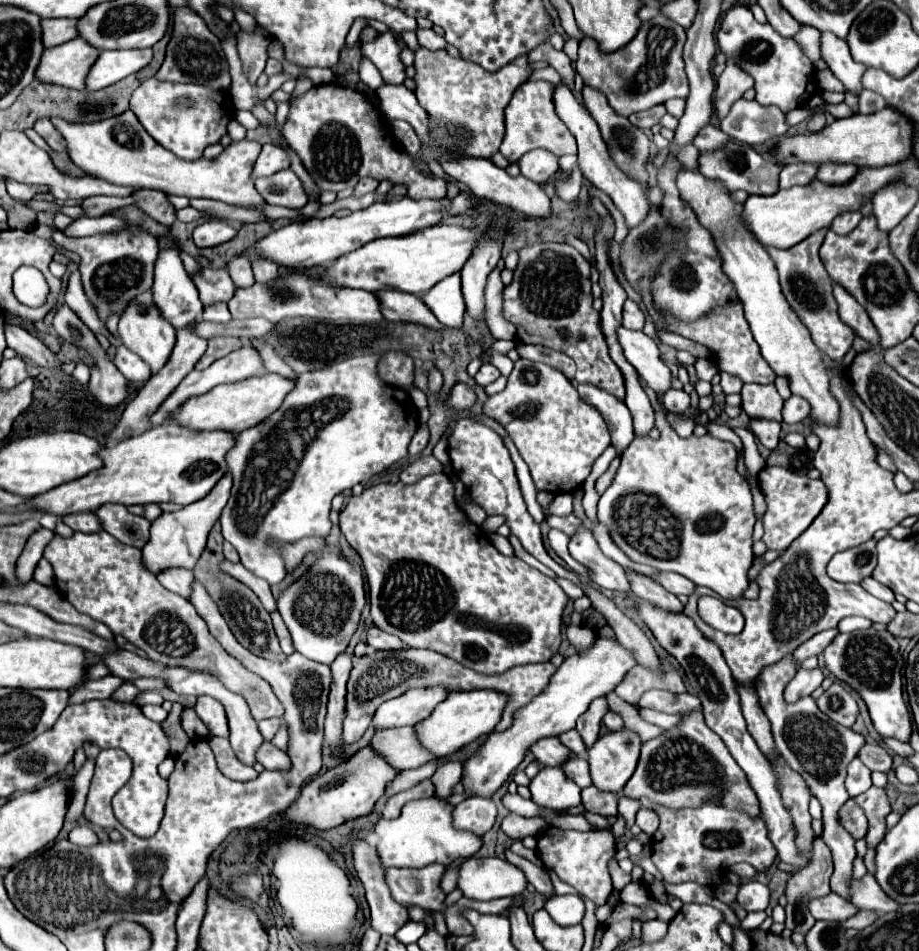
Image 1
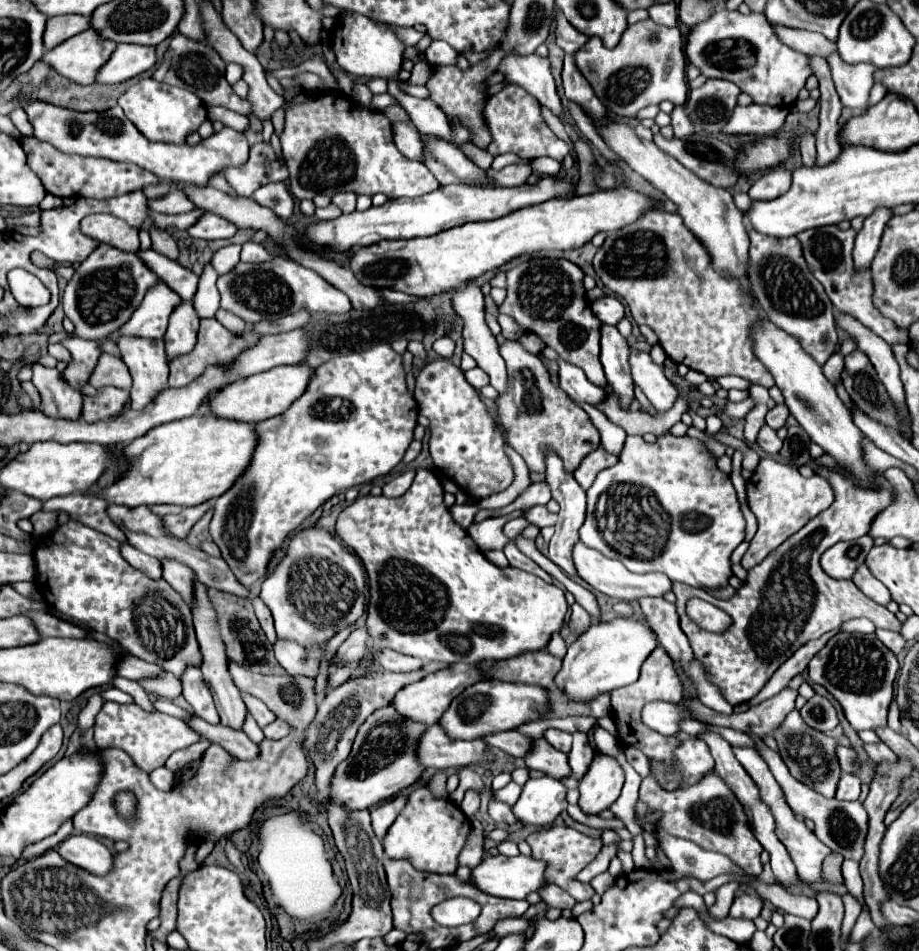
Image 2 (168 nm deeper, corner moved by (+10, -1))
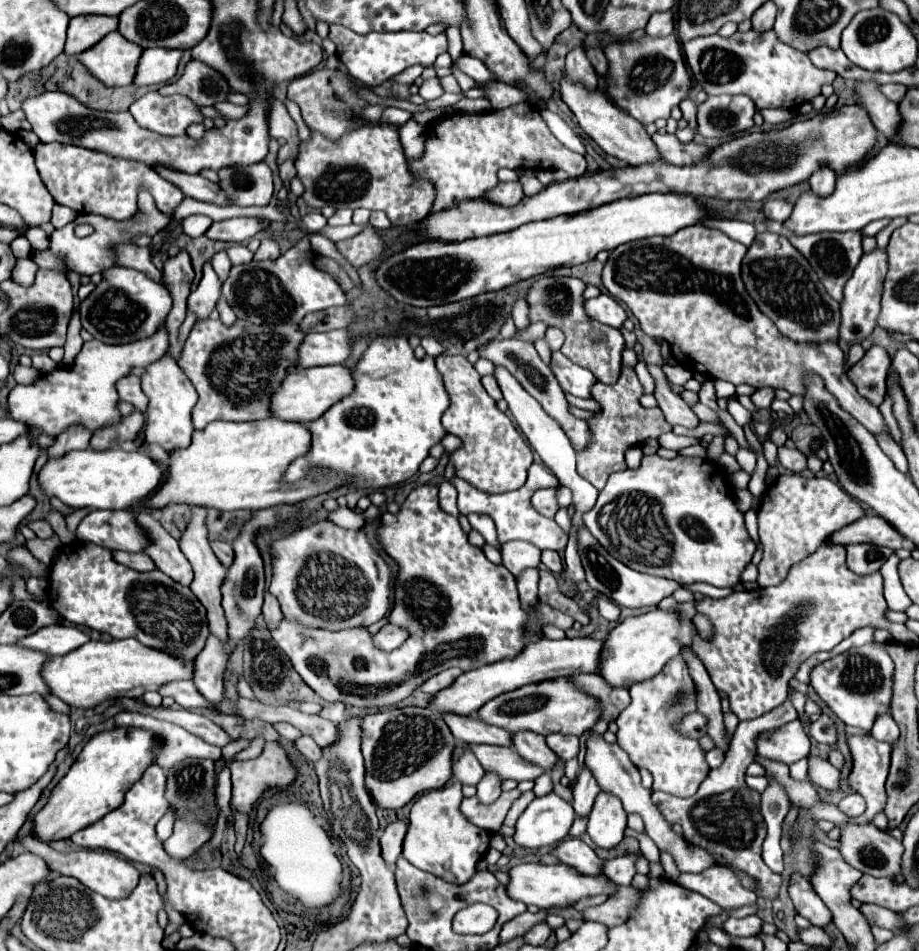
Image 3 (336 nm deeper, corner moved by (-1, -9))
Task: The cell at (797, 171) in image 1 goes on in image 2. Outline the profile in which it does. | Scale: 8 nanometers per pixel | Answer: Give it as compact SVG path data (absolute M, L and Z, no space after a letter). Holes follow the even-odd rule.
M775 167L767 173L761 175L759 181L753 183L753 187L749 189L749 197L753 201L767 201L767 199L775 199L781 197L783 193L787 193L791 187L791 173L785 171L783 167Z

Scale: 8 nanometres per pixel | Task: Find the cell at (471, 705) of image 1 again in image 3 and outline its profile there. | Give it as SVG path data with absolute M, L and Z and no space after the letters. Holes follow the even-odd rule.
M560 677L556 681L540 681L540 683L524 685L516 691L502 693L490 699L488 703L484 703L474 713L476 719L502 727L512 735L518 731L534 731L540 735L550 735L550 733L582 735L598 721L598 715L600 715L598 703L590 695L584 695L582 691L572 687L572 683L568 683L568 677Z

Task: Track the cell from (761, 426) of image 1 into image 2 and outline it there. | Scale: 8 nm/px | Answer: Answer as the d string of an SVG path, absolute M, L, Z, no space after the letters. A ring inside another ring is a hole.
M763 425L759 431L759 437L757 437L757 445L769 455L777 455L781 451L783 441L777 437L777 433L769 425Z

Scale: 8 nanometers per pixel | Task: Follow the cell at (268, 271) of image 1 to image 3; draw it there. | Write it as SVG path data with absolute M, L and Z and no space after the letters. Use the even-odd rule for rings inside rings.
M266 237L266 239L262 239L258 251L254 253L254 261L278 259L278 255L280 255L280 247L278 247L278 243L276 243L272 237Z

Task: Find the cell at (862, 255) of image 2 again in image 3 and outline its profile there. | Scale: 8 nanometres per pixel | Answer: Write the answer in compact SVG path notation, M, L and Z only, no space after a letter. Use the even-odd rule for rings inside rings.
M874 249L866 255L862 255L858 267L854 269L854 275L848 279L844 287L844 299L842 299L842 325L840 325L840 339L850 343L864 341L872 329L876 327L876 317L880 311L880 295L882 295L882 283L884 275L888 271L888 255L884 249Z

